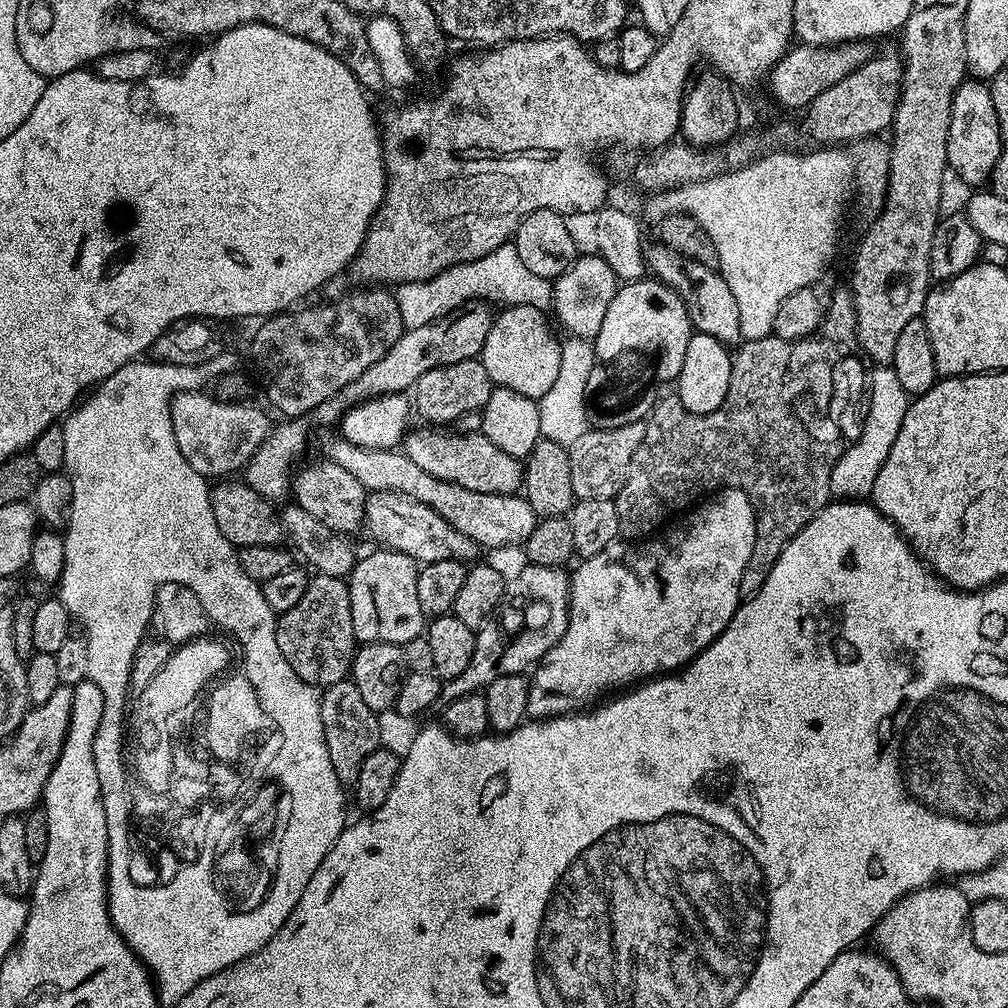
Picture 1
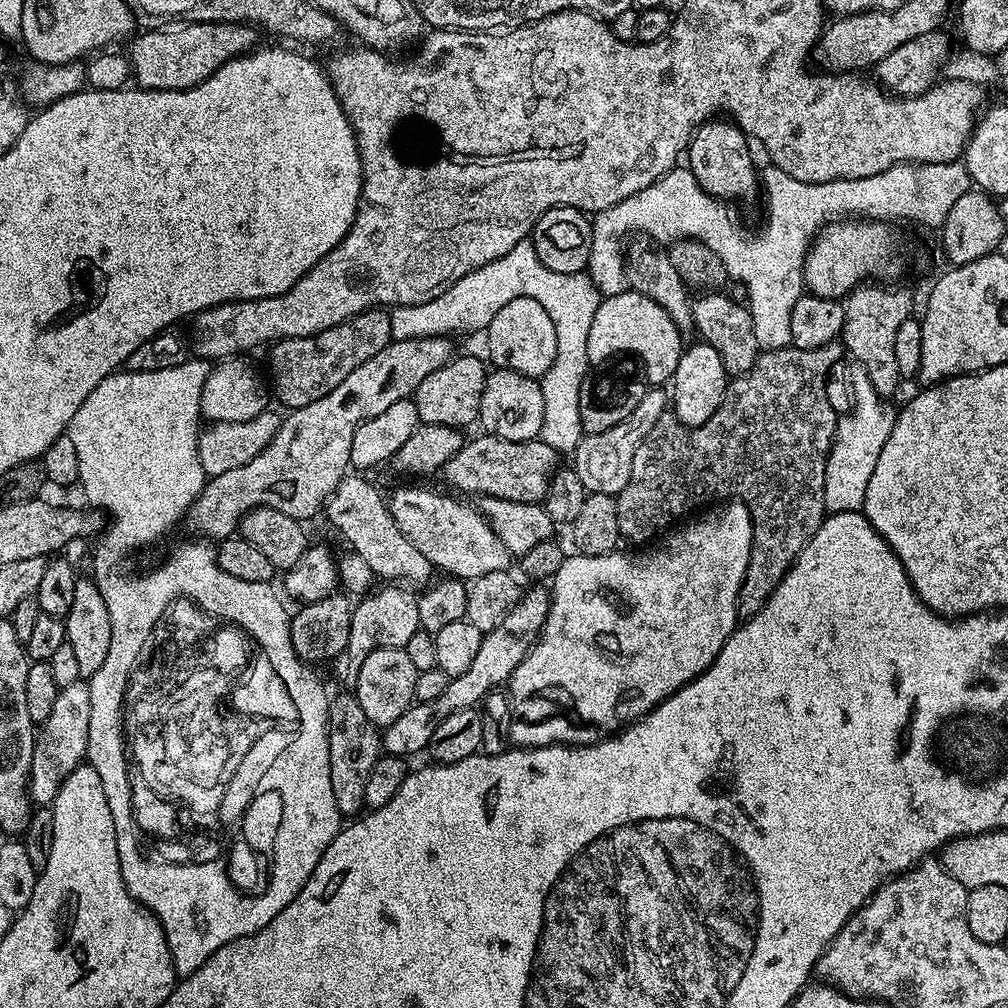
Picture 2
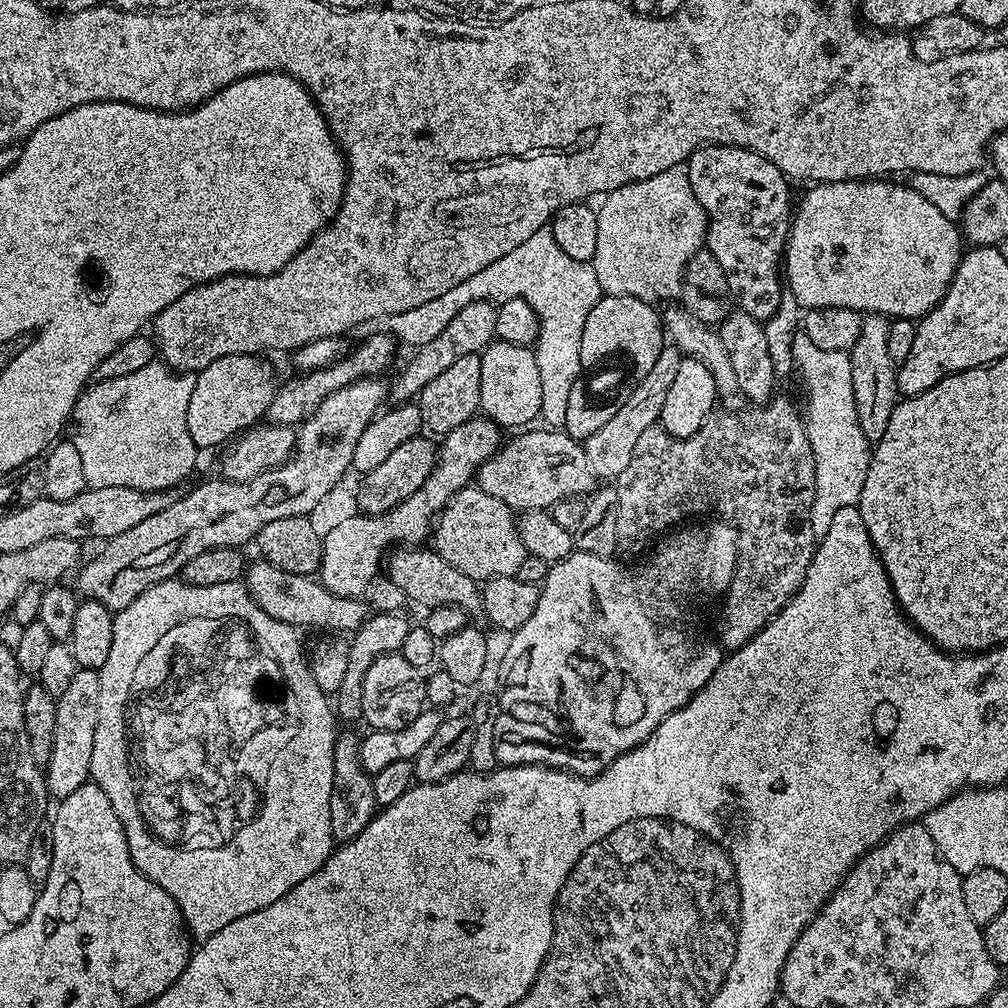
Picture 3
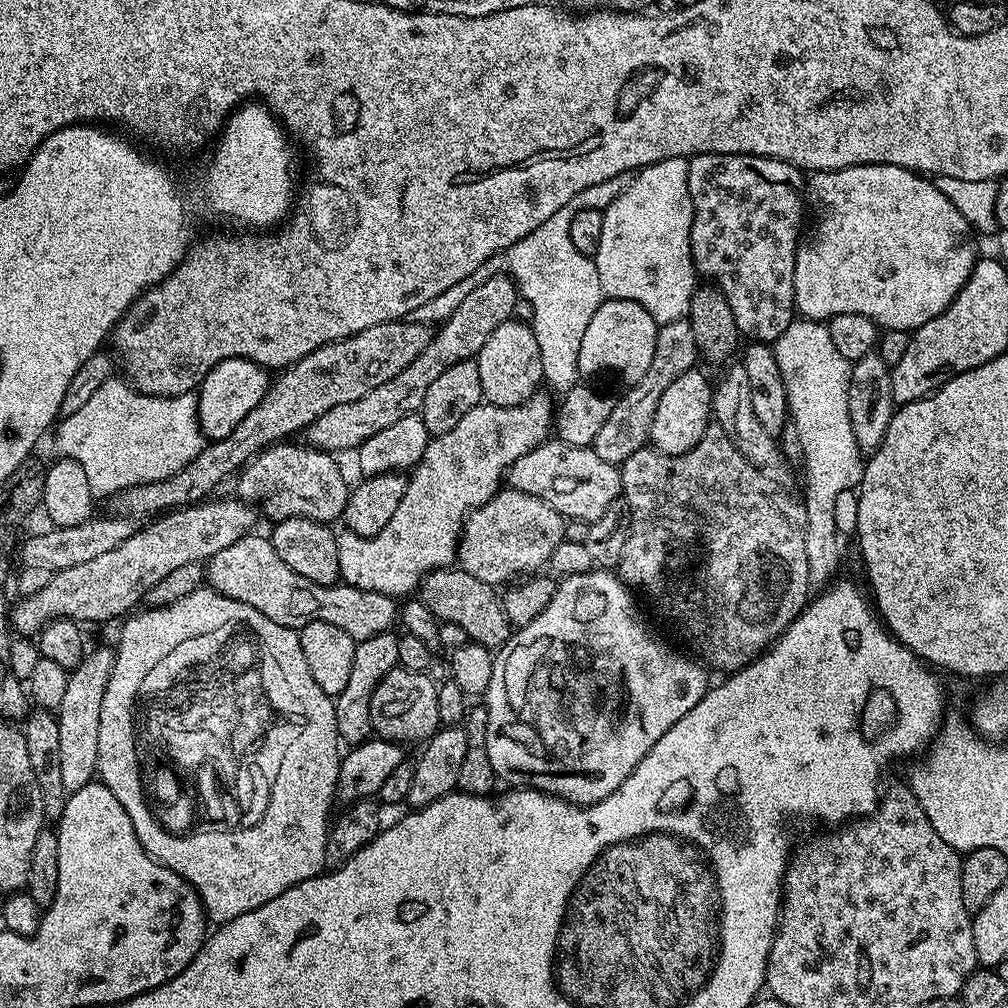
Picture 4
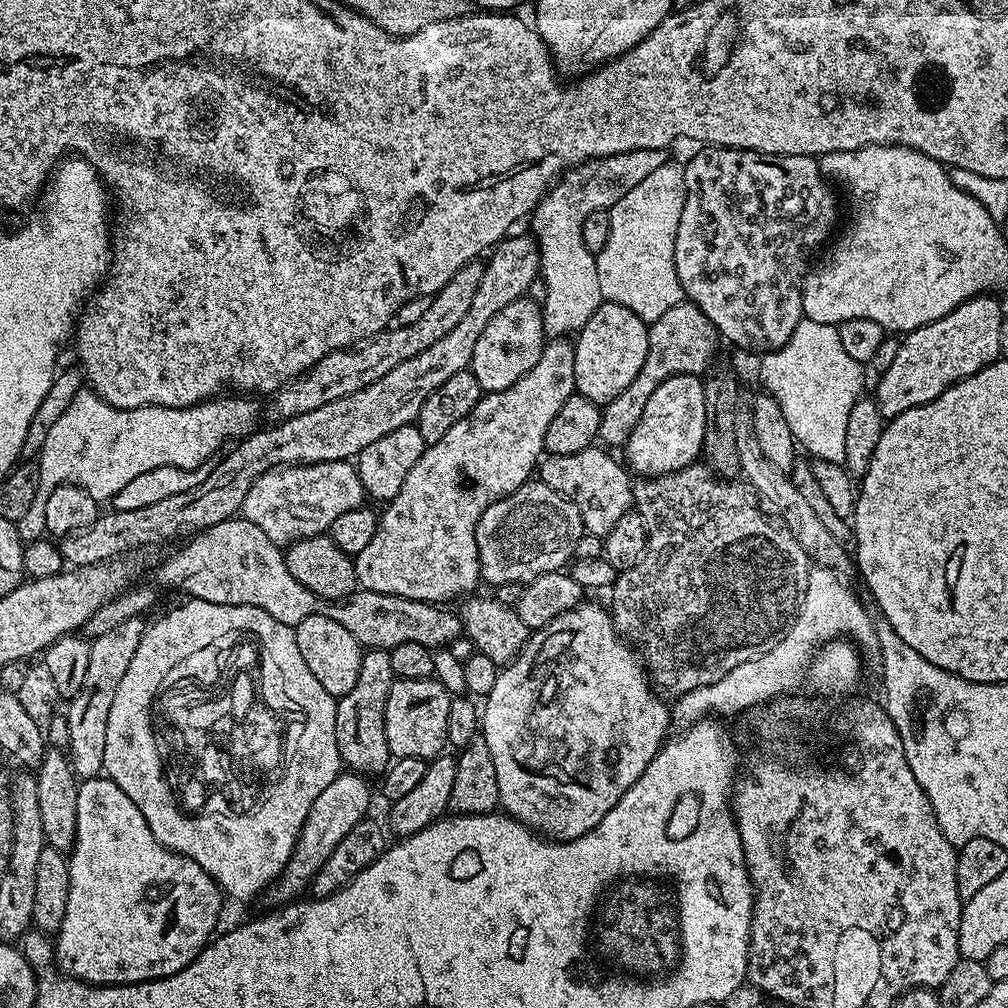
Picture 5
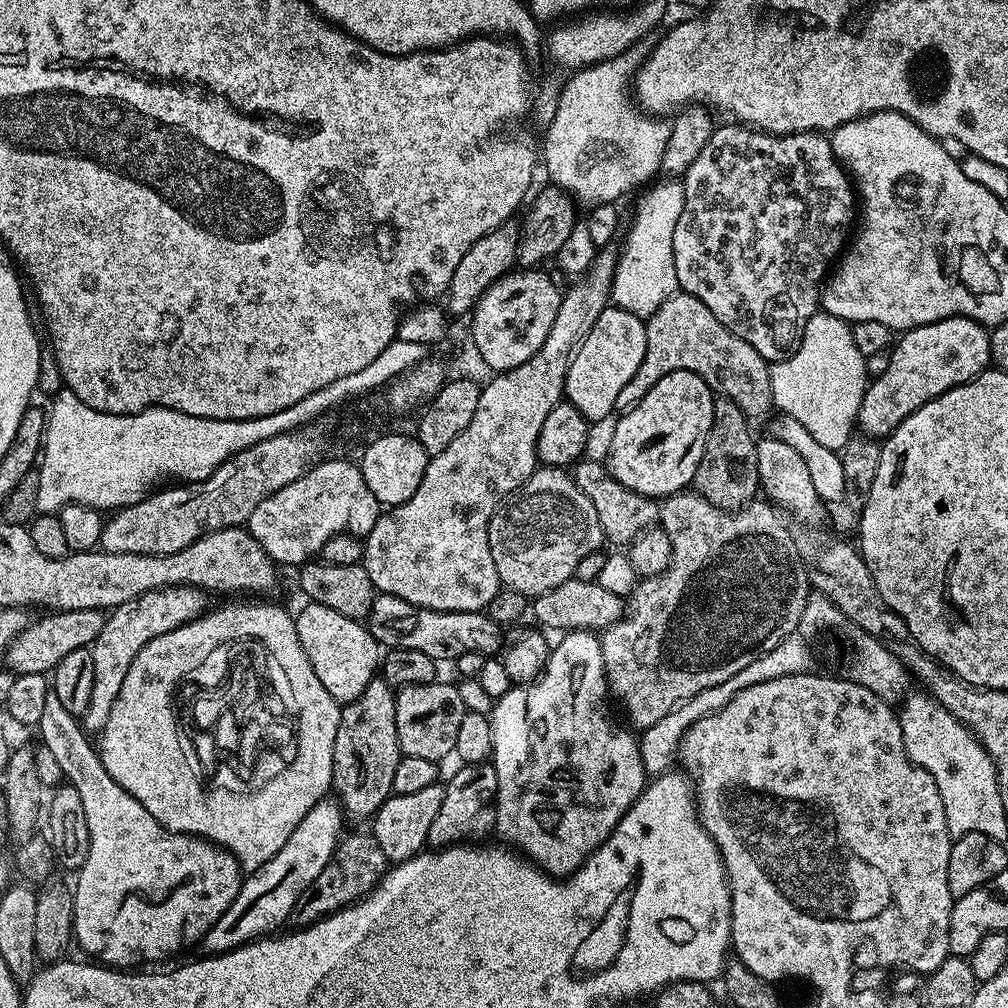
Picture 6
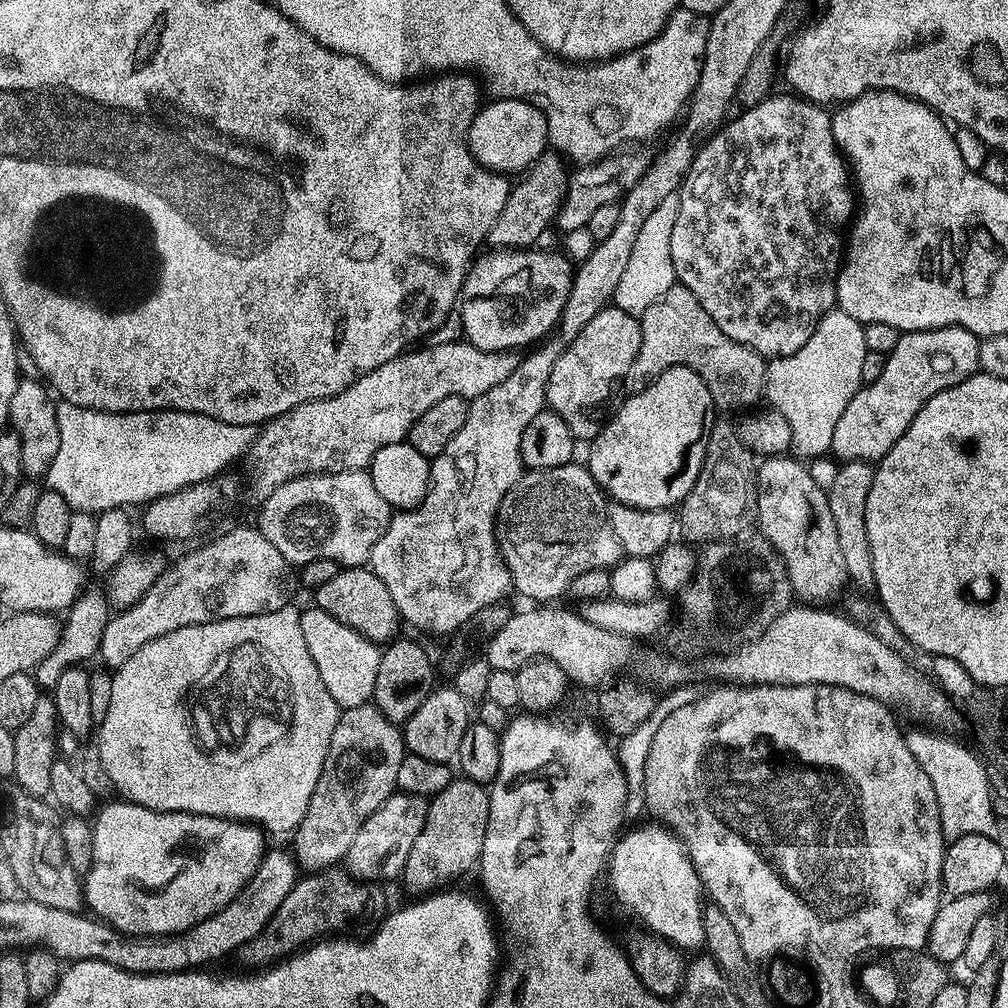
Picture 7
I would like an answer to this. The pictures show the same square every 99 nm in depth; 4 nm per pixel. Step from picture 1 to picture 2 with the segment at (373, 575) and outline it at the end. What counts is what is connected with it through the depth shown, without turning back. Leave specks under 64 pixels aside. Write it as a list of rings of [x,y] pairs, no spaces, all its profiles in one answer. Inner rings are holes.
[[[388,582],[367,593],[352,609],[350,638],[348,639],[348,676],[355,678],[362,662],[379,648],[404,648],[410,637],[421,631],[418,622],[418,596],[415,591],[396,582]]]

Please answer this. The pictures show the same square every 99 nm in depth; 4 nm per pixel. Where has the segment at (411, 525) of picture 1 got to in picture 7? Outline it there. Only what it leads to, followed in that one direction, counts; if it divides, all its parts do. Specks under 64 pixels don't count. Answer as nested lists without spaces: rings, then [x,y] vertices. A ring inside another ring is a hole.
[[[573,462],[571,464],[563,464],[557,468],[537,468],[535,470],[525,471],[520,480],[512,487],[512,490],[505,494],[504,501],[500,504],[500,513],[496,515],[496,534],[500,541],[500,553],[504,556],[504,561],[508,564],[508,569],[512,574],[512,583],[515,591],[521,592],[524,596],[529,596],[532,602],[556,602],[561,595],[567,593],[568,587],[574,582],[574,578],[578,578],[578,574],[586,574],[586,570],[598,570],[599,568],[607,568],[609,570],[616,567],[625,555],[623,546],[618,542],[618,538],[614,534],[614,530],[610,526],[610,518],[608,517],[609,505],[606,501],[606,493],[601,488],[600,483],[589,474],[587,467],[583,463]]]

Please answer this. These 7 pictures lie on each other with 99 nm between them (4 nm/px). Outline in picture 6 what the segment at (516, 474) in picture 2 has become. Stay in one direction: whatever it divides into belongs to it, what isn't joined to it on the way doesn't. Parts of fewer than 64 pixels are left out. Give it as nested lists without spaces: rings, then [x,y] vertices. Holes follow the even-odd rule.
[[[584,458],[571,469],[570,475],[577,486],[594,502],[594,510],[598,512],[598,522],[602,522],[604,539],[612,546],[627,546],[642,532],[648,531],[659,521],[660,504],[653,497],[643,496],[626,486],[622,486],[608,472],[607,463]]]

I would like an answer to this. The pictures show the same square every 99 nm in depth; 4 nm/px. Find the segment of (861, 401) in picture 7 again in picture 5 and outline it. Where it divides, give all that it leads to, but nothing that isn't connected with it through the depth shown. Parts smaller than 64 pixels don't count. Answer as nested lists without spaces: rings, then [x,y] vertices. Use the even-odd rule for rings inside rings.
[[[992,294],[974,296],[965,304],[957,306],[950,314],[914,329],[900,340],[898,355],[890,365],[890,370],[879,373],[877,380],[880,381],[877,382],[876,393],[874,393],[876,405],[884,415],[885,421],[893,420],[898,414],[906,414],[906,410],[917,408],[938,398],[938,394],[945,392],[951,384],[957,384],[968,376],[978,374],[978,370],[1001,359],[1002,322],[1006,316],[1005,313],[1000,313],[1000,304],[996,299],[997,297]]]

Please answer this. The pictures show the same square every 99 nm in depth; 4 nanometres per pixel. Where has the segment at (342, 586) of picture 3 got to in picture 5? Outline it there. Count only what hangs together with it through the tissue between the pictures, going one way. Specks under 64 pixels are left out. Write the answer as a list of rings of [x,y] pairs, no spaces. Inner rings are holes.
[[[552,338],[545,343],[540,355],[540,361],[534,366],[530,366],[530,370],[526,370],[526,374],[522,374],[522,378],[518,378],[518,382],[514,382],[514,386],[510,386],[501,392],[489,392],[481,395],[479,402],[474,406],[474,410],[470,410],[470,414],[466,414],[466,418],[454,422],[454,426],[450,426],[450,430],[444,437],[438,438],[438,442],[425,447],[422,458],[418,458],[418,462],[414,462],[414,466],[410,470],[410,474],[406,474],[406,482],[402,482],[402,490],[398,490],[398,494],[394,499],[387,501],[385,508],[388,509],[384,513],[382,511],[379,513],[378,523],[374,530],[374,538],[370,538],[369,544],[354,558],[356,561],[357,585],[365,592],[394,594],[395,596],[410,598],[411,600],[424,600],[427,604],[437,606],[448,602],[444,600],[457,599],[456,601],[459,601],[461,598],[475,593],[477,591],[476,584],[479,585],[481,583],[478,546],[476,545],[476,527],[478,522],[491,504],[507,496],[512,496],[514,490],[518,490],[523,484],[533,479],[534,473],[545,455],[544,439],[546,438],[546,430],[550,427],[550,421],[554,419],[554,414],[558,414],[558,410],[562,410],[562,402],[566,402],[566,398],[570,398],[575,392],[574,347],[567,339]]]

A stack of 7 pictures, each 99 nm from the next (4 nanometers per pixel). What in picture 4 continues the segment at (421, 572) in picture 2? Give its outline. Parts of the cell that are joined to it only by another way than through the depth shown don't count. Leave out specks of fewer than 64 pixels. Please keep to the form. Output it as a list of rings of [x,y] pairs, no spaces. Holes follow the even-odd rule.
[[[459,566],[436,568],[420,581],[418,599],[433,613],[436,619],[446,624],[457,624],[466,630],[469,641],[493,650],[499,649],[512,635],[513,625],[508,623],[501,597],[491,584],[474,578]]]

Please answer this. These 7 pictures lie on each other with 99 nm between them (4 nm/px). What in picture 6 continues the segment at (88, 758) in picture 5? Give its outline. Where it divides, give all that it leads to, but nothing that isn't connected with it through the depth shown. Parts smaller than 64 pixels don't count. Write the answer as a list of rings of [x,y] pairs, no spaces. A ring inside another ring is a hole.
[[[179,584],[173,588],[150,590],[122,606],[111,609],[105,615],[102,634],[98,634],[98,638],[90,645],[94,658],[94,687],[90,689],[90,706],[86,706],[82,717],[85,732],[103,733],[106,721],[110,718],[110,710],[114,710],[118,690],[122,690],[126,670],[130,670],[130,662],[138,658],[138,650],[142,650],[146,642],[154,642],[154,638],[170,634],[170,630],[178,630],[178,626],[203,616],[209,607],[207,599],[209,600],[209,597],[203,588]]]

